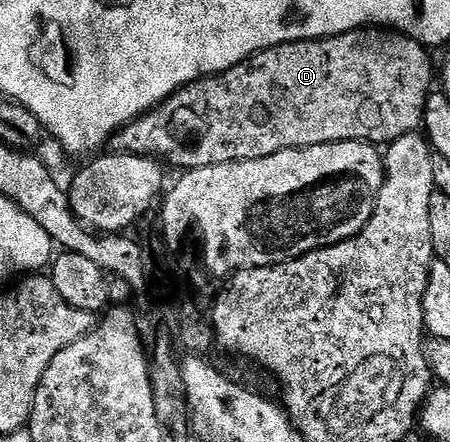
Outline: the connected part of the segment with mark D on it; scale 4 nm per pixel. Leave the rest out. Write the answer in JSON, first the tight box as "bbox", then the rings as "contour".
{"bbox":[109,28,433,170],"contour":[[[355,28],[340,36],[326,36],[320,40],[298,40],[292,44],[282,44],[276,48],[266,48],[250,56],[243,63],[233,66],[229,70],[219,72],[216,76],[206,76],[203,80],[195,80],[186,84],[184,88],[165,98],[151,111],[136,120],[124,124],[109,141],[112,152],[128,152],[134,156],[150,156],[160,161],[172,164],[178,170],[190,170],[201,166],[221,166],[229,162],[241,162],[253,158],[269,158],[269,154],[277,154],[281,150],[290,148],[308,148],[318,144],[332,144],[333,142],[349,142],[361,140],[376,146],[386,146],[393,143],[410,132],[419,132],[423,123],[423,111],[427,108],[427,98],[433,91],[431,85],[431,56],[422,44],[418,44],[413,38],[403,35],[401,32],[393,32],[386,28]]]}

